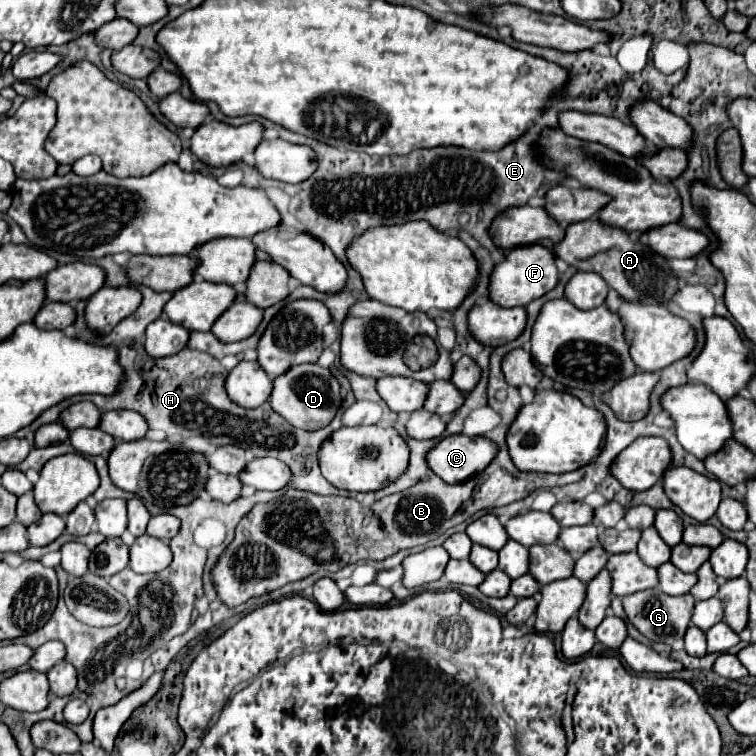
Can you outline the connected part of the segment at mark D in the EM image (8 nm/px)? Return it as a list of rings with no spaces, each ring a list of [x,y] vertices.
[[[297,365],[297,367],[291,367],[285,375],[279,375],[275,379],[269,403],[293,427],[299,427],[305,431],[317,431],[327,427],[333,421],[339,409],[339,395],[341,395],[341,385],[327,367]]]

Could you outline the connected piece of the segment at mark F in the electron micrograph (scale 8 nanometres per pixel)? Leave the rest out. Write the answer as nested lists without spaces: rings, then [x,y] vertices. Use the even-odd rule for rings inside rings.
[[[523,245],[509,251],[505,261],[497,263],[491,275],[491,301],[501,307],[525,307],[533,299],[543,297],[547,291],[551,291],[559,281],[559,271],[555,267],[555,253],[549,247],[543,245]]]

